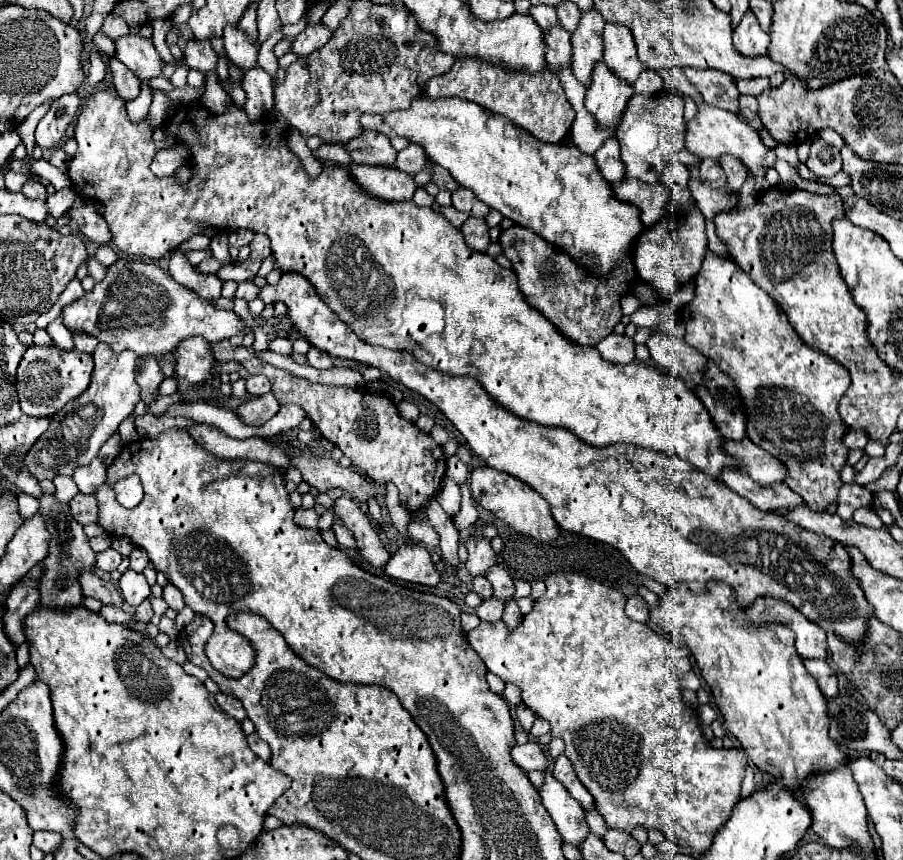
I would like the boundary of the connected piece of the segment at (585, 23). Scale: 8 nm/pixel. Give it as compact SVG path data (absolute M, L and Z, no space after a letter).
M597 10L583 12L577 30L571 36L573 42L573 74L589 88L595 64L603 58L603 26L605 20Z

